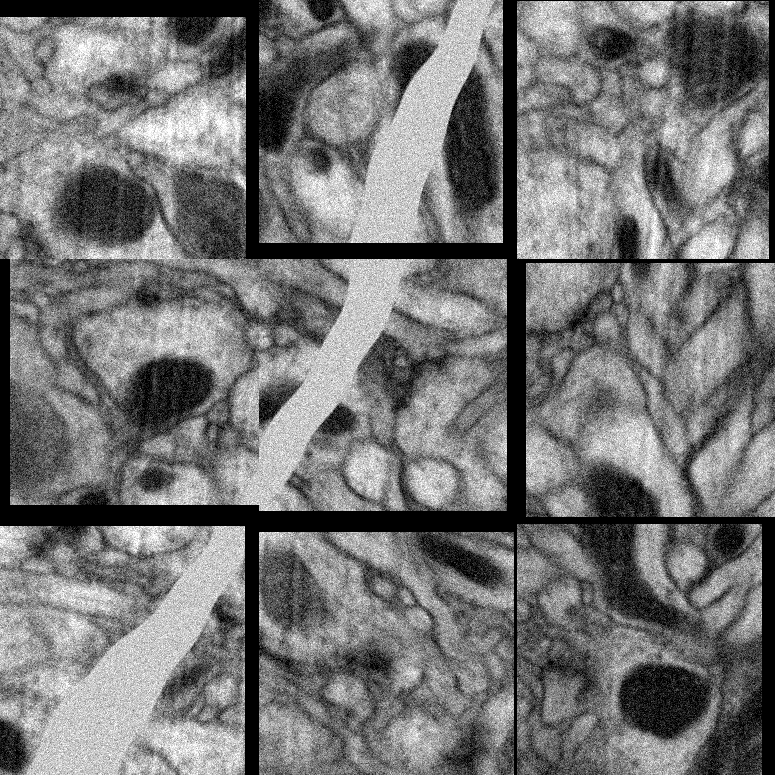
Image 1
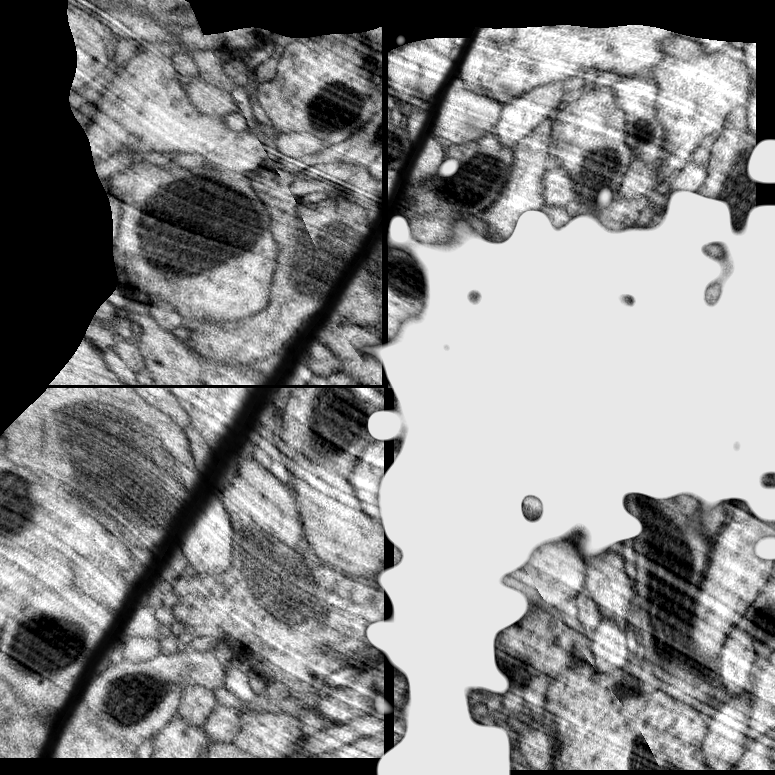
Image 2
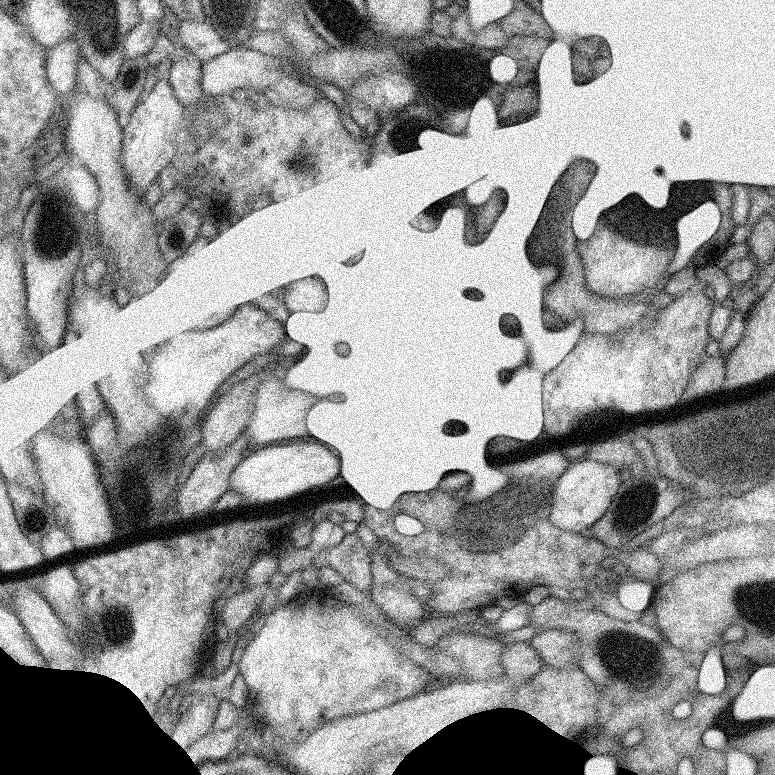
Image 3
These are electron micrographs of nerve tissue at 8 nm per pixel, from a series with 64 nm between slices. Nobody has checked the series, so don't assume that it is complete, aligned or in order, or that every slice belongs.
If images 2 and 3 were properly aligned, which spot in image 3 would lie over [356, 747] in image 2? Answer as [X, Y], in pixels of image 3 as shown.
[382, 647]

